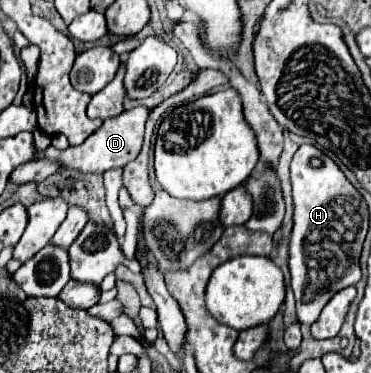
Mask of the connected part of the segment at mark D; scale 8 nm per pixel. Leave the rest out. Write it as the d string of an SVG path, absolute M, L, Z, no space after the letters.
M135 107L135 109L123 111L117 117L105 119L103 125L85 139L85 143L81 143L77 147L67 147L65 151L59 151L51 145L45 151L45 157L61 163L63 169L77 169L83 173L105 173L109 169L125 167L129 161L133 161L139 155L139 151L143 147L143 131L145 131L145 121L147 121L149 113L151 113L151 109L147 109L147 107Z

